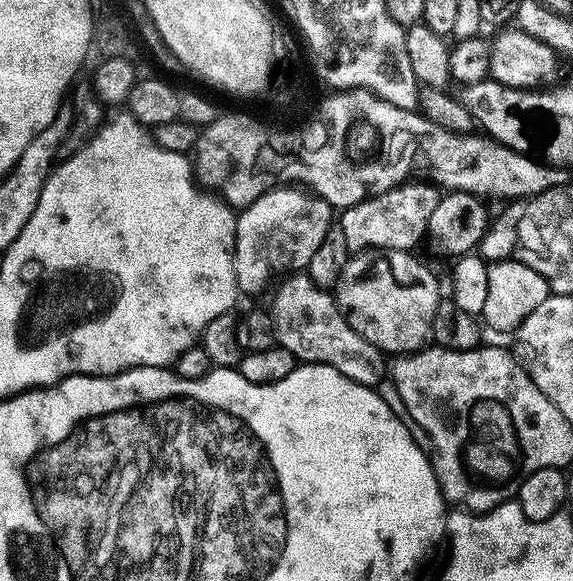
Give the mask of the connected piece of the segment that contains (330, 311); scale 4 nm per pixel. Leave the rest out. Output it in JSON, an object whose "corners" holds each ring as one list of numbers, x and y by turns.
{"corners":[[296,273,285,278,272,299,270,314,276,330,276,342,290,349,300,363,321,363,338,369,350,381,375,388,386,375,386,355,346,321,335,298,307,274]]}

